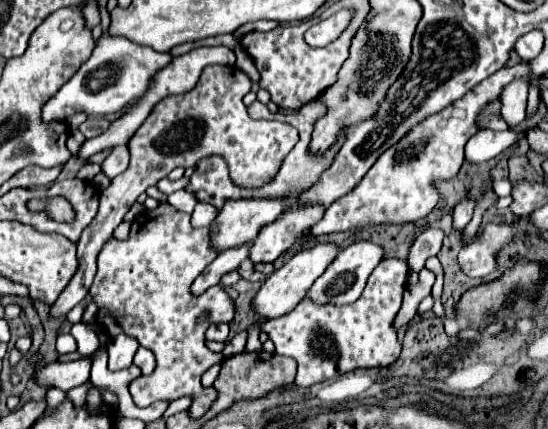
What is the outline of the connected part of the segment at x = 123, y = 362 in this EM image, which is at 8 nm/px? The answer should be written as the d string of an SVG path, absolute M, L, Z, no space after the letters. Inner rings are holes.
M118 334L118 336L110 338L110 342L108 342L108 354L110 354L108 368L110 370L128 368L132 364L132 358L134 358L138 346L140 346L138 340L128 334Z

